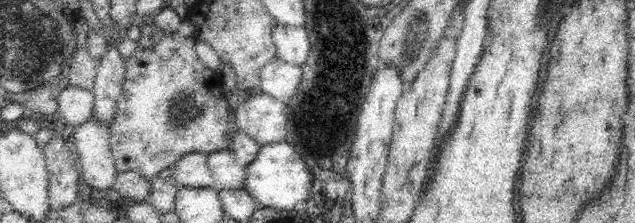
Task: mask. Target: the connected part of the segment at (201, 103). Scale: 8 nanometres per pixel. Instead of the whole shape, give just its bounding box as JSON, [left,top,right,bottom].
[110,18,233,180]

